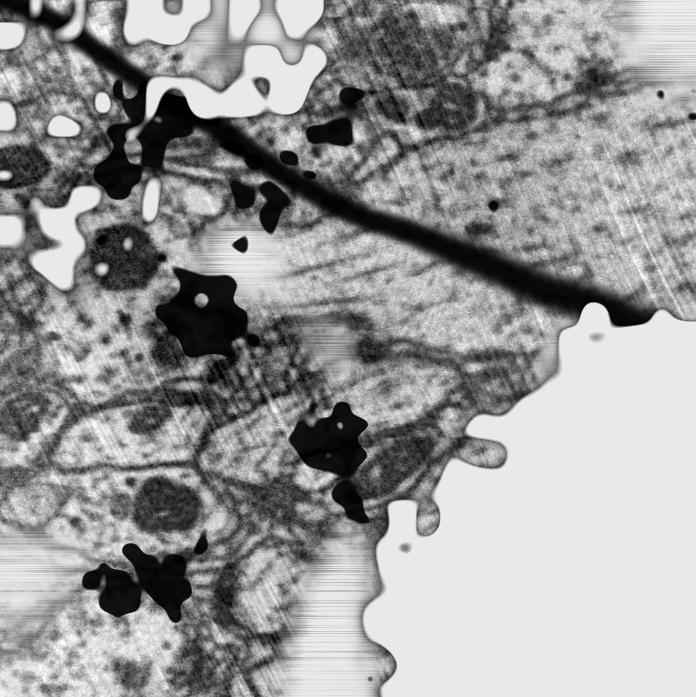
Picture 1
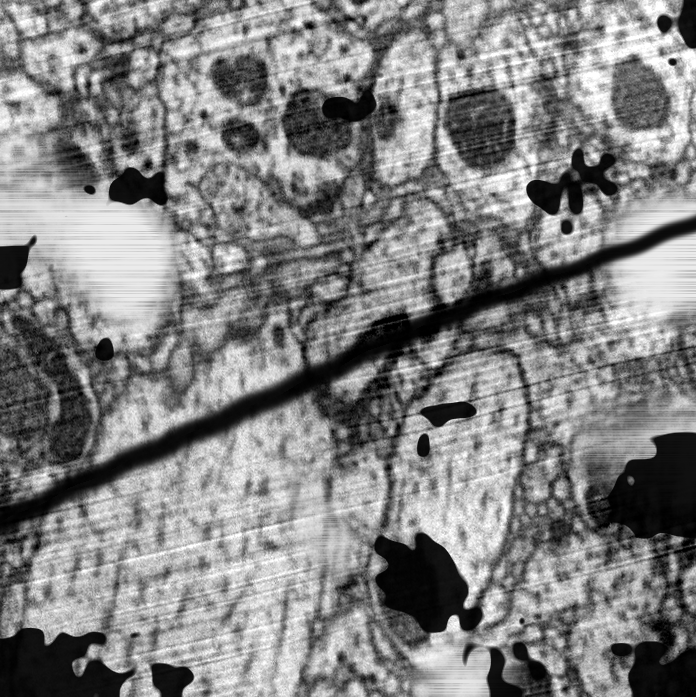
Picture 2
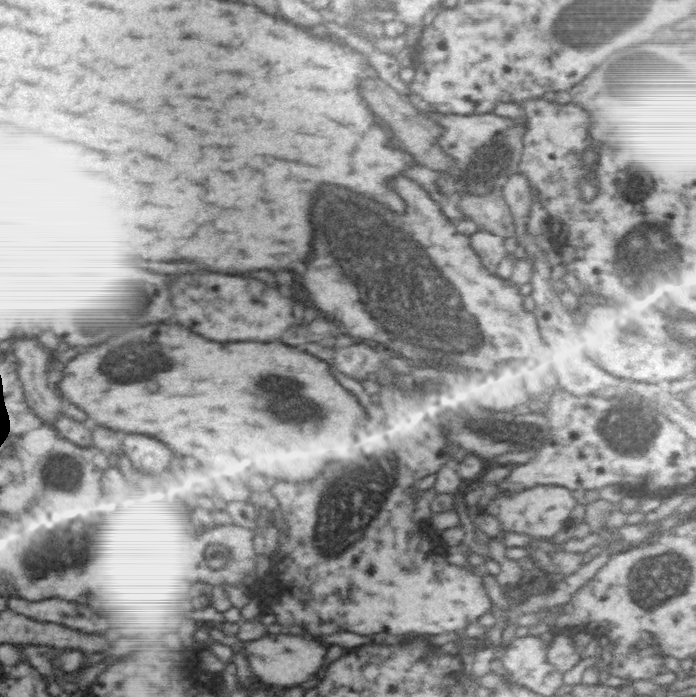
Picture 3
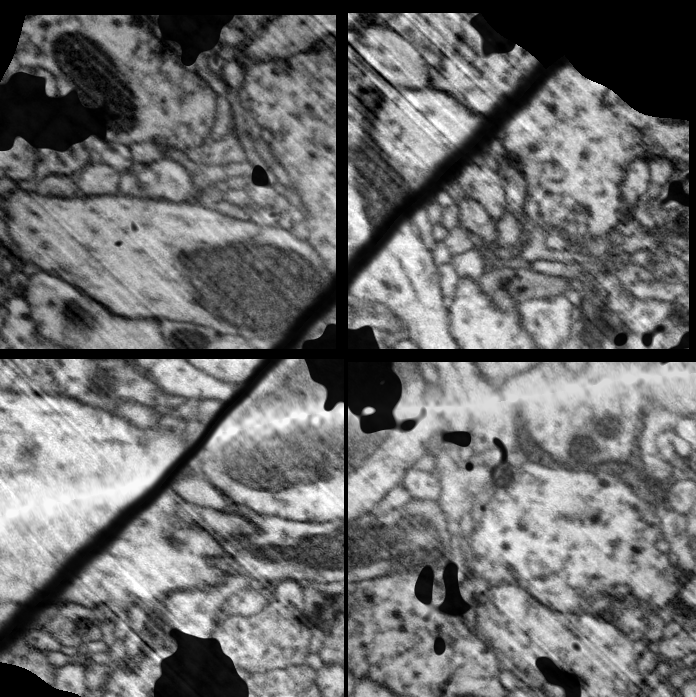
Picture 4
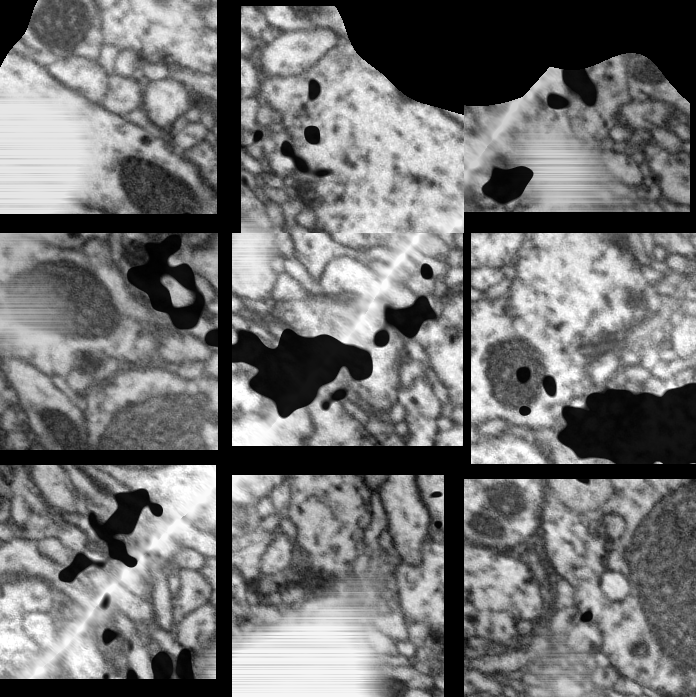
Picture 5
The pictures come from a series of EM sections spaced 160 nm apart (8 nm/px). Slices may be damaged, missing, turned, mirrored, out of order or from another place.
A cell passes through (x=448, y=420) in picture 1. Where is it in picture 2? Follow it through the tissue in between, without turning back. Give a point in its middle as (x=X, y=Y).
(x=408, y=377)

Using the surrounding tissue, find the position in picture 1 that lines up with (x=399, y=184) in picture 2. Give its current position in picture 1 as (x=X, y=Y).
(x=222, y=426)

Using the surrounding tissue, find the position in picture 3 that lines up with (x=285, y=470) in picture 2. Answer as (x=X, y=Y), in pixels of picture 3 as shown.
(x=267, y=233)

